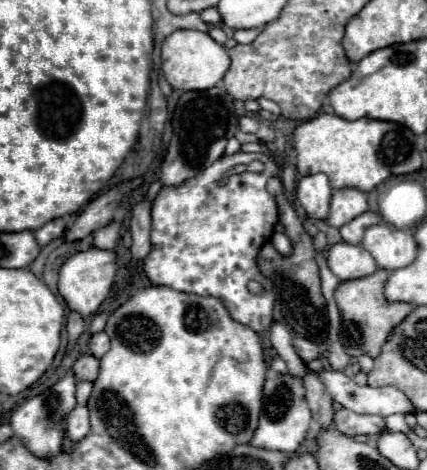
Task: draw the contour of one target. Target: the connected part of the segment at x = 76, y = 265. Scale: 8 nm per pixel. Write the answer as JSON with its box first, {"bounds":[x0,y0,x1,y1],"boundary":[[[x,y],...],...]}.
{"bounds":[59,247,117,319],"boundary":[[[91,247],[87,251],[75,253],[63,263],[59,271],[59,295],[65,299],[71,311],[79,313],[83,319],[89,319],[99,309],[99,305],[107,299],[115,281],[115,271],[117,265],[115,265],[113,251],[97,251]]]}

